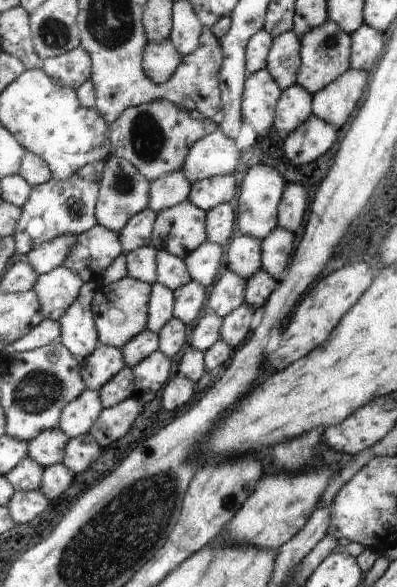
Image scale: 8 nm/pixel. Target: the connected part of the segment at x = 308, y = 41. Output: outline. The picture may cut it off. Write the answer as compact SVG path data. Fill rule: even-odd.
M328 20L322 27L302 36L302 64L298 74L298 83L309 93L317 94L351 68L351 33L344 32L339 25Z

